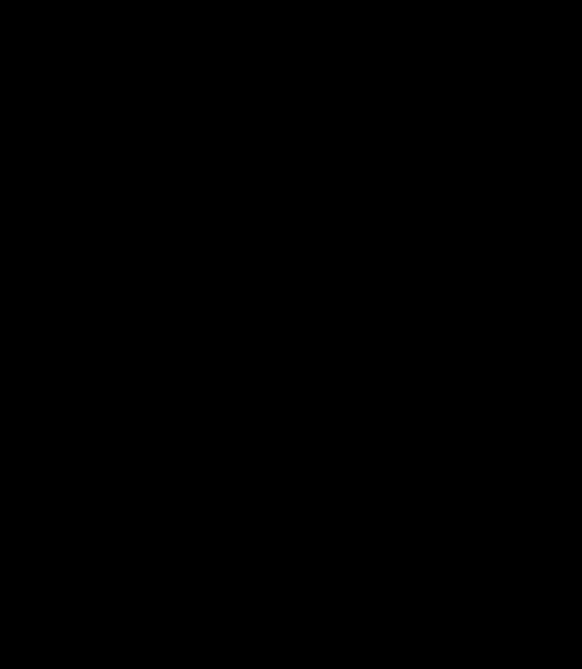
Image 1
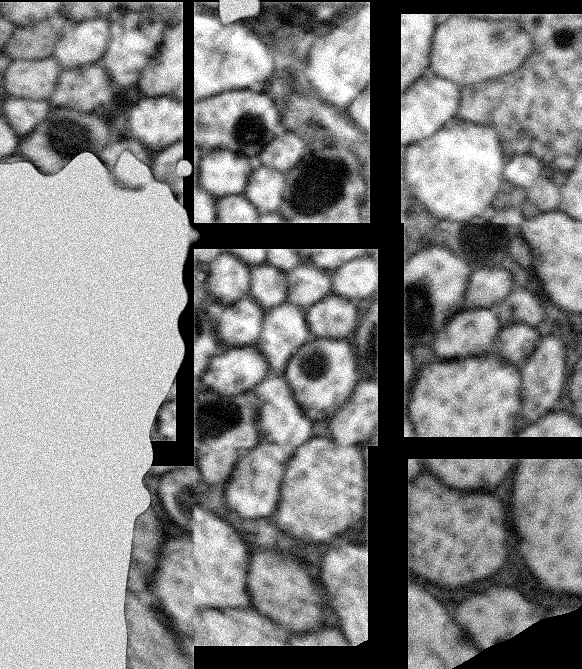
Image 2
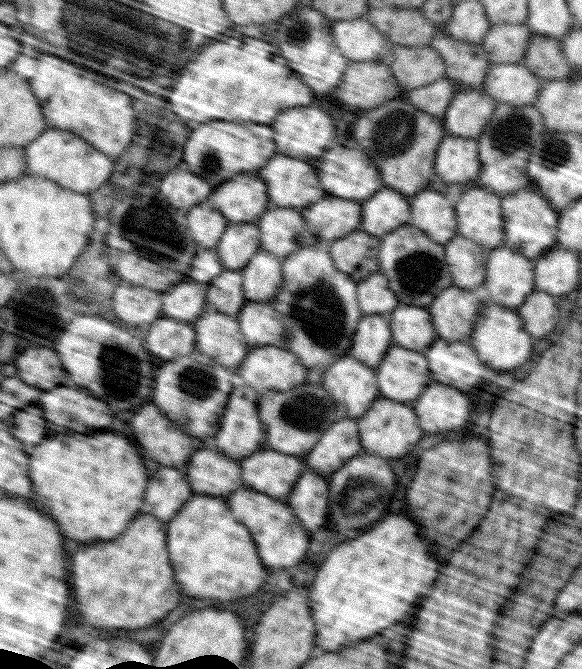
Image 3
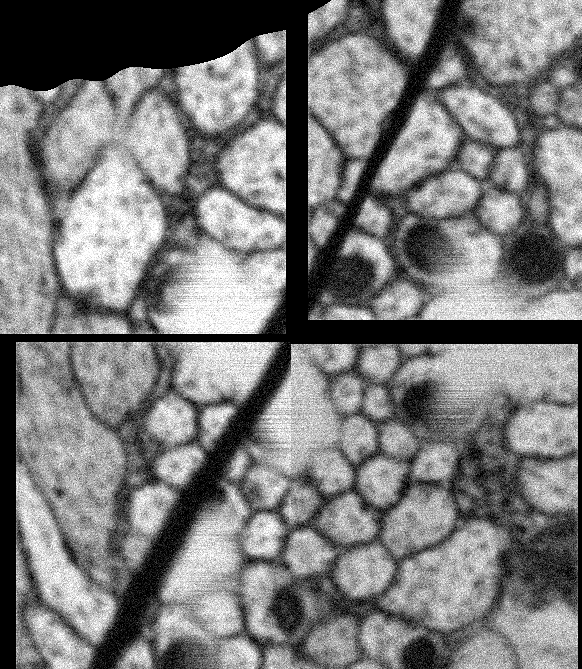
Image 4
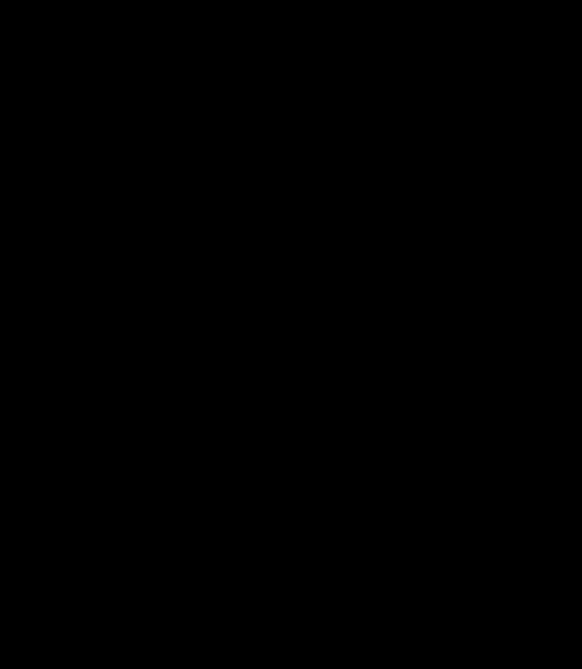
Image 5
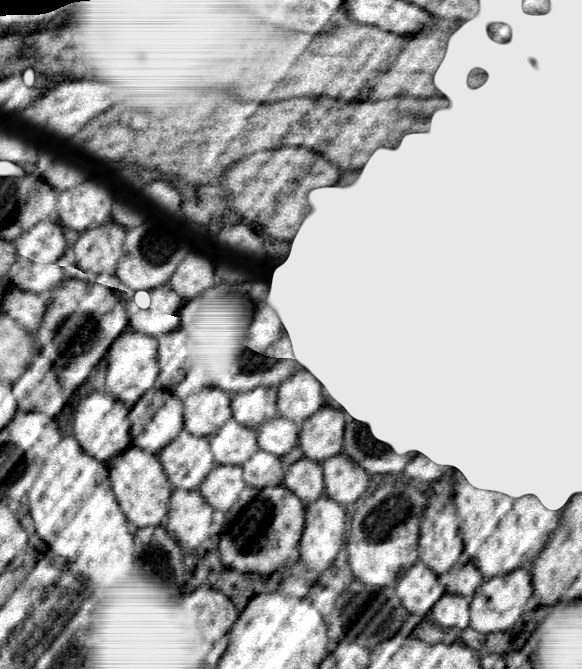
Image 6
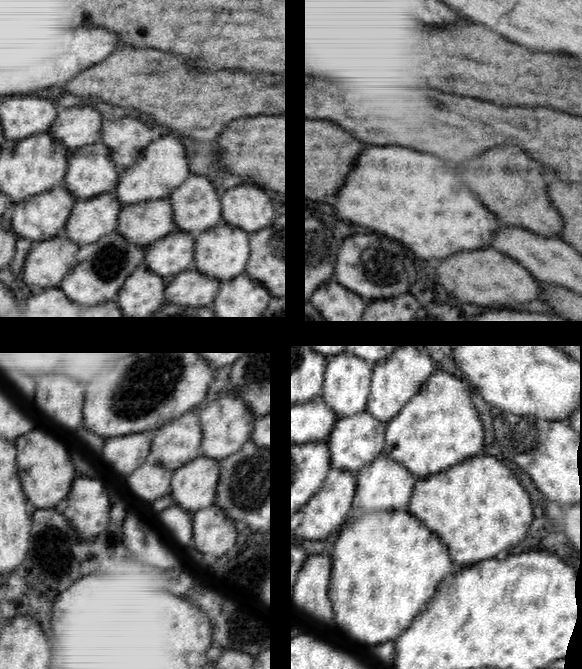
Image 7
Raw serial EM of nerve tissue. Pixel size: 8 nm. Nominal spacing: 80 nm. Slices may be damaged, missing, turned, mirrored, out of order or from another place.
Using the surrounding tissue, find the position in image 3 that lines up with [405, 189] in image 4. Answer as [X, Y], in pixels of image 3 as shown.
[105, 430]

